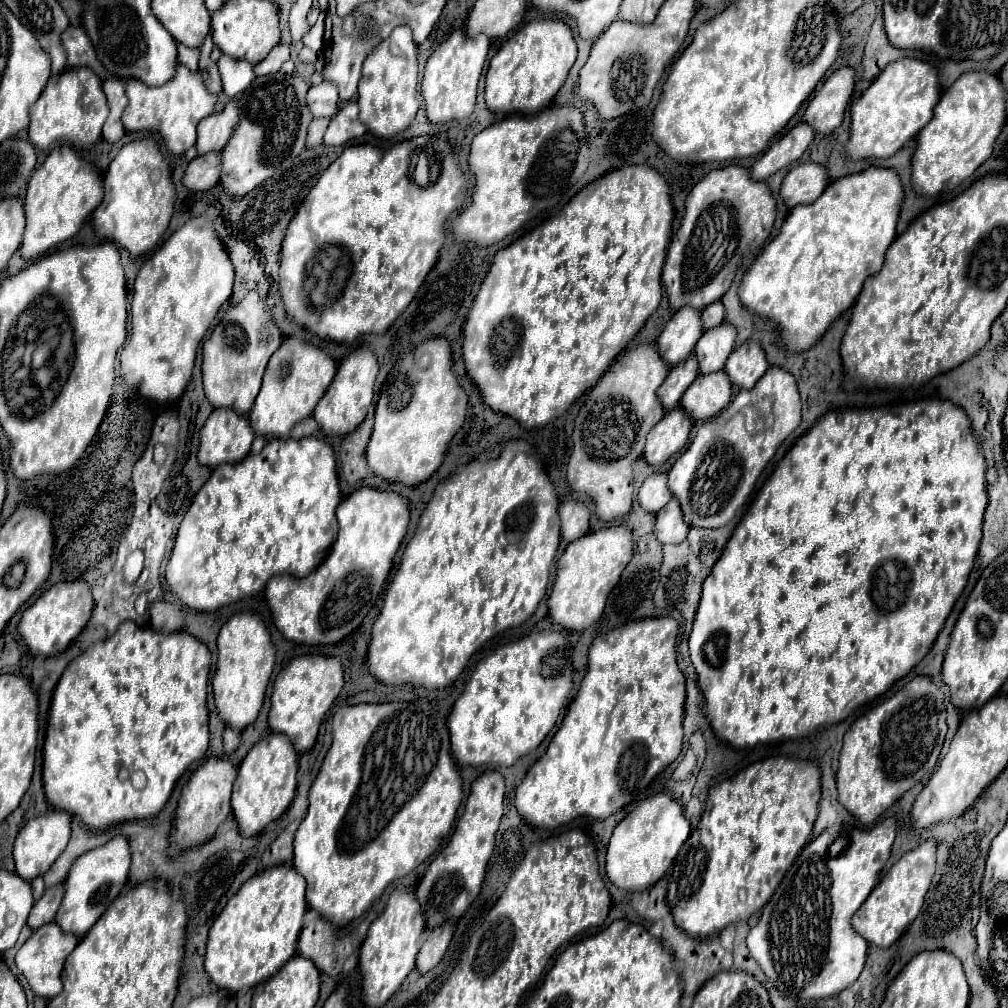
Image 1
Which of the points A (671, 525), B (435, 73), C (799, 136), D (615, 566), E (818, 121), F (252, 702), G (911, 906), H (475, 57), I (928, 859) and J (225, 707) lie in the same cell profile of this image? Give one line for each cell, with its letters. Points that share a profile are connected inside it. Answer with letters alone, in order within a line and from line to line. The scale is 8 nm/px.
A
B H
C
D
E
F J
G I

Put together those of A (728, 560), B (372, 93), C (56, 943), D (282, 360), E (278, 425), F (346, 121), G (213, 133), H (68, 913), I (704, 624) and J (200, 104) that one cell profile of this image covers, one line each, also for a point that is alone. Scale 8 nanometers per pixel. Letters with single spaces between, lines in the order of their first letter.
A I
B
C
D E
F
G
H
J

